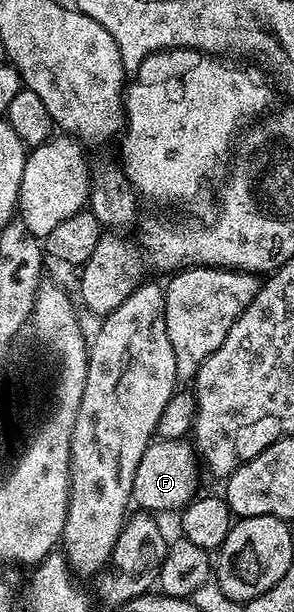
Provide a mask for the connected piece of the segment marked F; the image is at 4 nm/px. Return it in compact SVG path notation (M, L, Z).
M163 438L151 442L144 456L140 456L140 468L136 472L134 481L133 505L138 506L137 509L142 512L181 511L182 507L193 502L199 493L198 466L200 470L199 455L189 441L180 438Z

